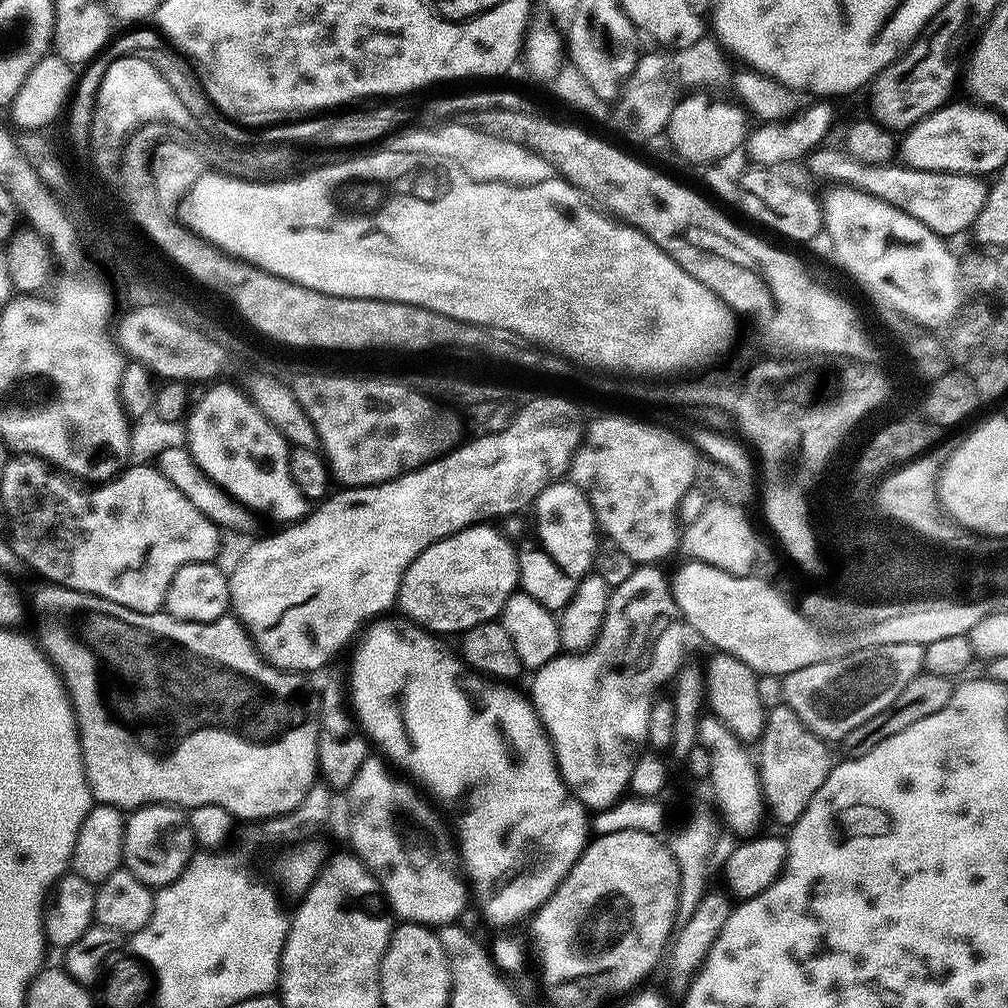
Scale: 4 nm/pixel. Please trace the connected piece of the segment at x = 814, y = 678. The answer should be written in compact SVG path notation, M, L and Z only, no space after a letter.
M903 642L860 648L836 660L818 662L783 677L783 703L787 704L804 725L825 742L843 740L854 726L866 718L882 714L924 667L924 645Z

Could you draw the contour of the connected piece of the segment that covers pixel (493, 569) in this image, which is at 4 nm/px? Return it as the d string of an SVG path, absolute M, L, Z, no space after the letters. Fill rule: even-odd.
M484 522L466 527L453 536L435 540L429 548L422 550L422 554L418 554L418 558L414 558L414 562L410 562L400 583L398 608L404 611L401 613L412 623L419 624L433 634L463 634L482 622L496 620L504 611L504 603L517 591L520 583L518 552L512 546L513 541L502 531L495 527L492 529Z

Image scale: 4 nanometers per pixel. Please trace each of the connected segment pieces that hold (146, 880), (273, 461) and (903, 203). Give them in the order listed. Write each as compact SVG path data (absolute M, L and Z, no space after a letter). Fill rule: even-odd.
M147 804L127 817L124 826L123 867L133 872L144 884L159 890L182 875L194 855L192 831L188 817L170 804ZM132 816L132 817L131 817Z
M216 382L211 385L213 387L201 398L196 404L196 409L194 407L187 413L186 416L186 447L188 451L192 453L194 462L197 463L198 467L204 471L218 487L222 488L229 495L233 497L240 504L244 504L245 507L251 509L253 513L262 514L265 512L268 516L273 516L276 520L284 520L280 522L295 522L297 520L304 519L310 511L310 501L304 497L303 494L298 490L298 486L294 486L294 478L290 478L290 462L288 461L288 453L290 451L290 445L287 440L284 439L284 435L273 426L267 418L260 413L258 406L253 404L251 400L248 399L247 395L243 391L240 392L232 384L220 384L221 382Z
M821 146L807 157L806 163L809 168L816 174L820 174L830 182L837 182L839 185L849 185L858 188L868 195L877 196L877 198L893 204L898 210L905 211L910 214L911 218L916 218L918 222L922 222L930 230L934 231L943 238L956 236L959 232L964 232L975 225L980 211L988 198L989 185L979 175L968 175L958 172L924 172L922 169L914 169L907 166L875 166L871 164L863 164L851 158L846 158L843 151L835 152L829 146Z

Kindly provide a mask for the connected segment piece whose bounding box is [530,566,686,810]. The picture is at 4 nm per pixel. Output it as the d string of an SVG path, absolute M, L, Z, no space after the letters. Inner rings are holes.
M636 566L633 572L621 582L620 585L611 589L608 597L608 608L604 611L604 621L600 627L600 632L596 635L596 641L592 643L592 647L587 648L585 652L579 654L561 654L555 656L550 662L546 662L546 666L535 669L532 680L532 692L530 691L530 699L536 707L536 712L540 716L540 722L544 725L544 730L548 734L548 739L552 742L552 748L556 752L556 764L560 768L560 776L564 780L565 786L574 793L584 807L589 810L601 810L611 807L621 799L629 791L632 775L634 774L634 766L638 757L641 755L639 740L647 741L648 727L650 726L650 712L652 705L658 699L660 687L664 683L671 681L680 670L684 656L684 632L686 633L686 623L676 600L673 596L672 585L669 577L664 577L664 572L660 566Z

